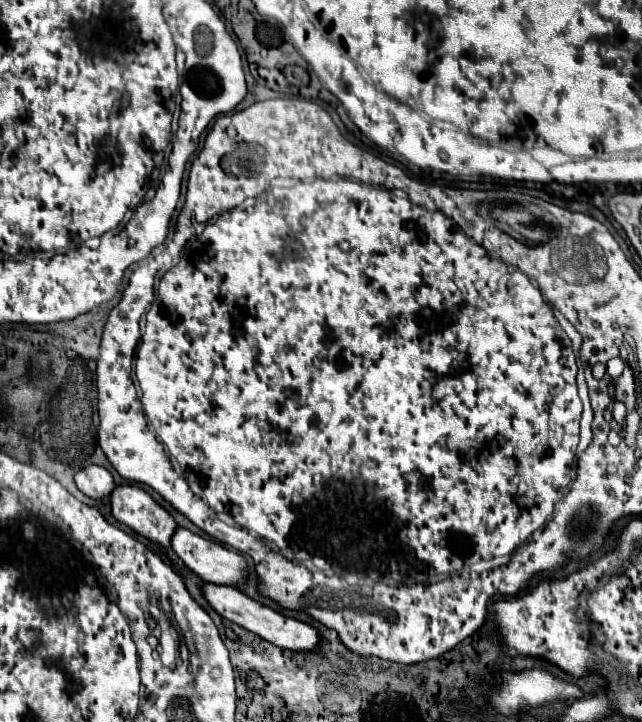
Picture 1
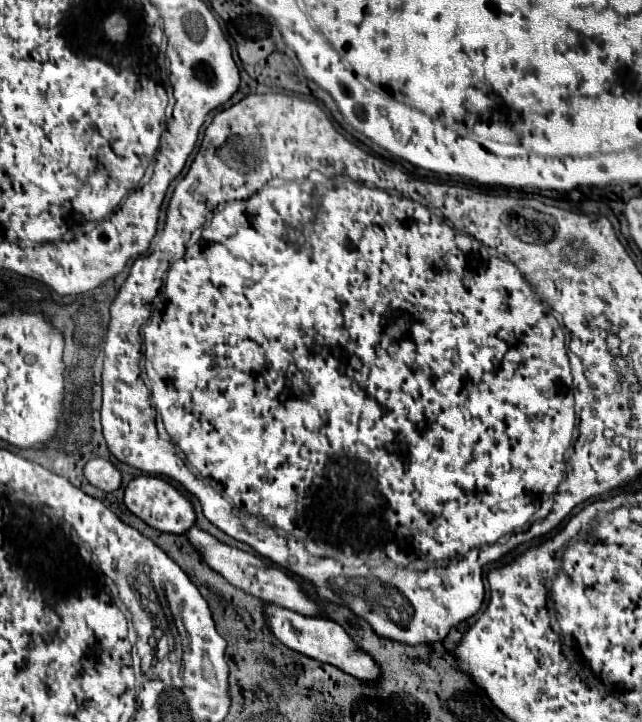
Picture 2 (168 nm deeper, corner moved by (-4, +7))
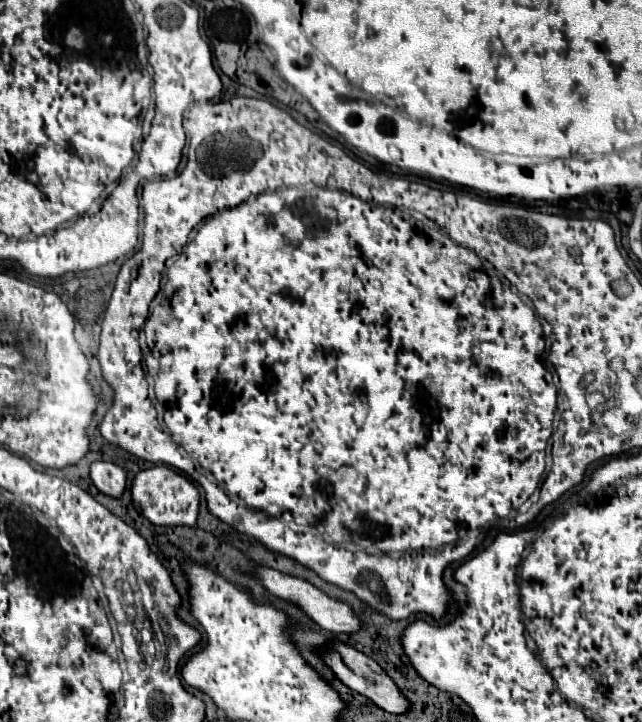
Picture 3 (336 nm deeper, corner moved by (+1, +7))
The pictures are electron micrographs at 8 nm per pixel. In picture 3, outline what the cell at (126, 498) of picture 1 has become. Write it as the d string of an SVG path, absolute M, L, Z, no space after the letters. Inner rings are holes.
M152 466L148 470L138 472L132 482L132 500L152 524L160 526L194 526L200 508L198 488L184 474L168 466Z

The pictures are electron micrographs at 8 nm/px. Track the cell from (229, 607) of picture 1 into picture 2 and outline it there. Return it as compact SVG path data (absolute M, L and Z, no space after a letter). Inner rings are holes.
M265 604L263 614L265 614L265 620L269 622L269 628L275 634L275 638L279 642L283 642L287 648L301 652L309 658L315 658L319 662L333 664L333 666L341 668L343 672L347 672L363 682L369 682L369 684L375 682L375 678L379 676L379 668L373 662L373 658L369 654L365 654L363 650L359 650L353 644L353 640L349 638L349 634L337 622L333 622L329 618L321 618L321 616L303 616L299 612L293 612L293 610L275 606L275 604Z

